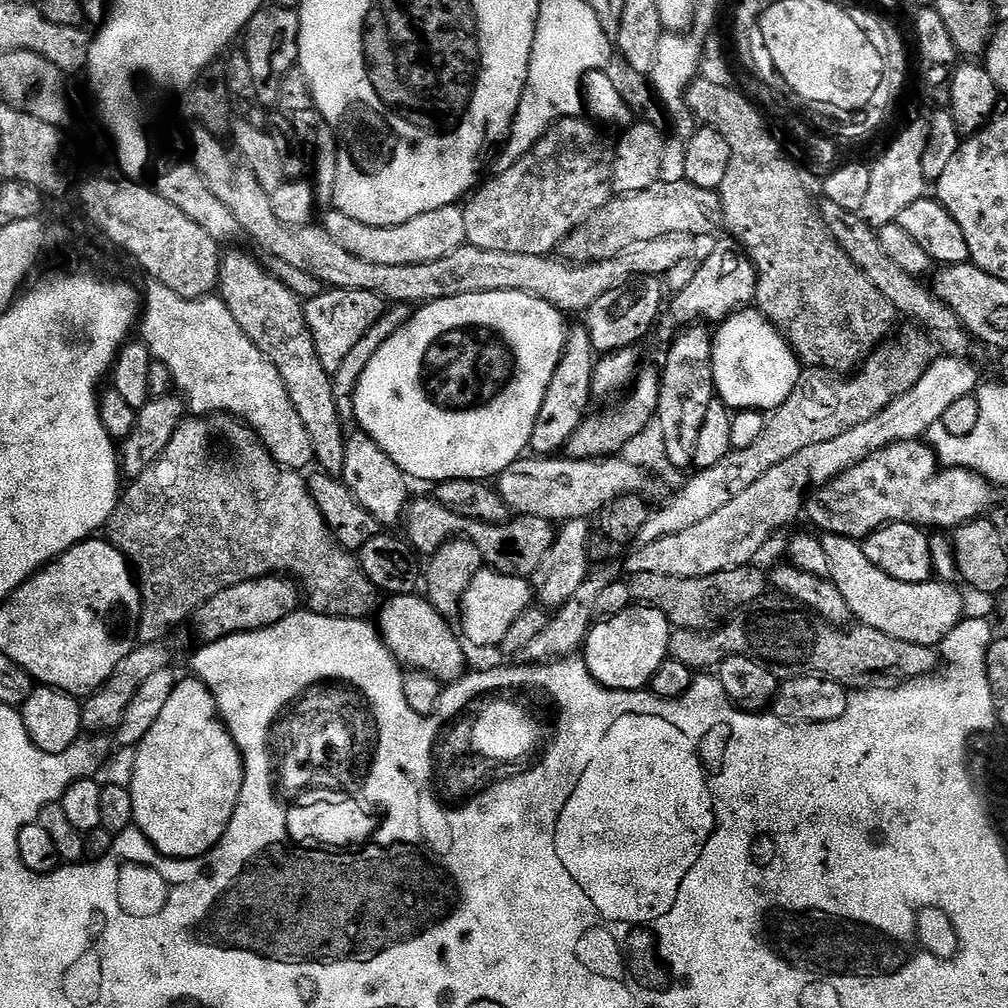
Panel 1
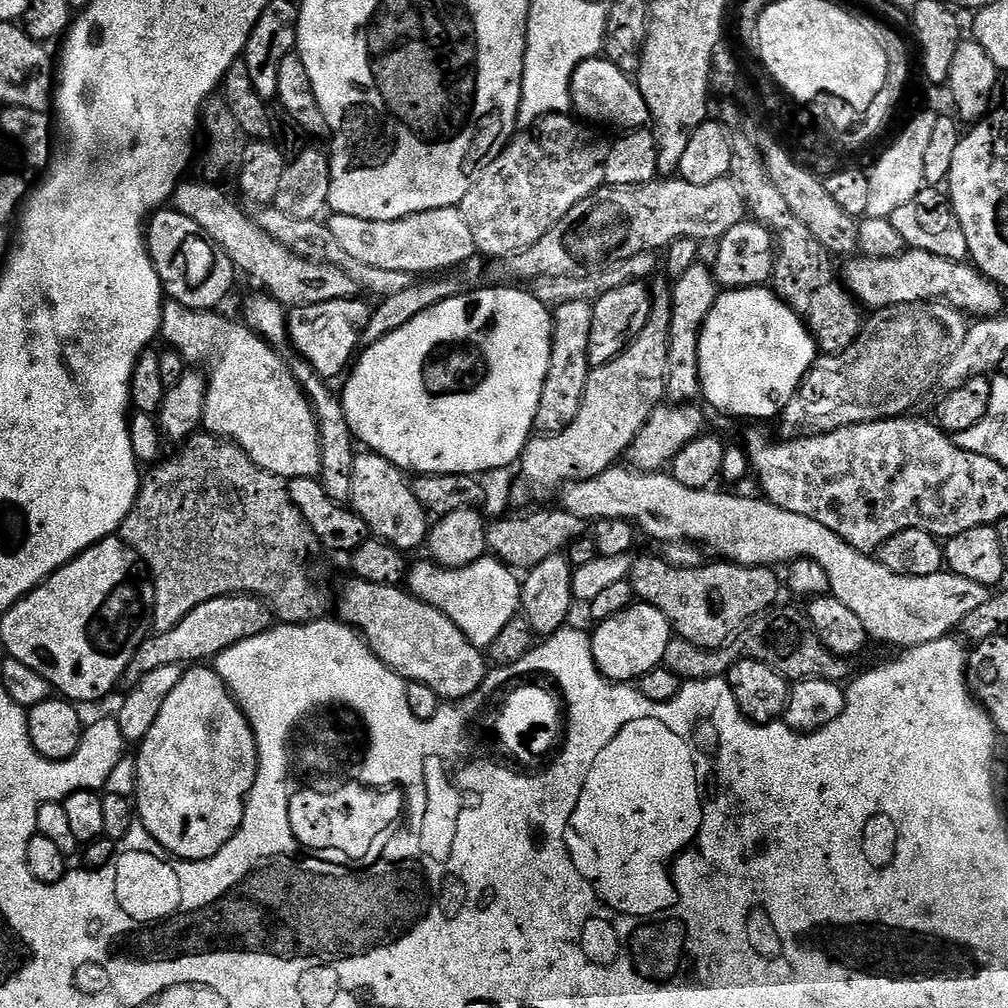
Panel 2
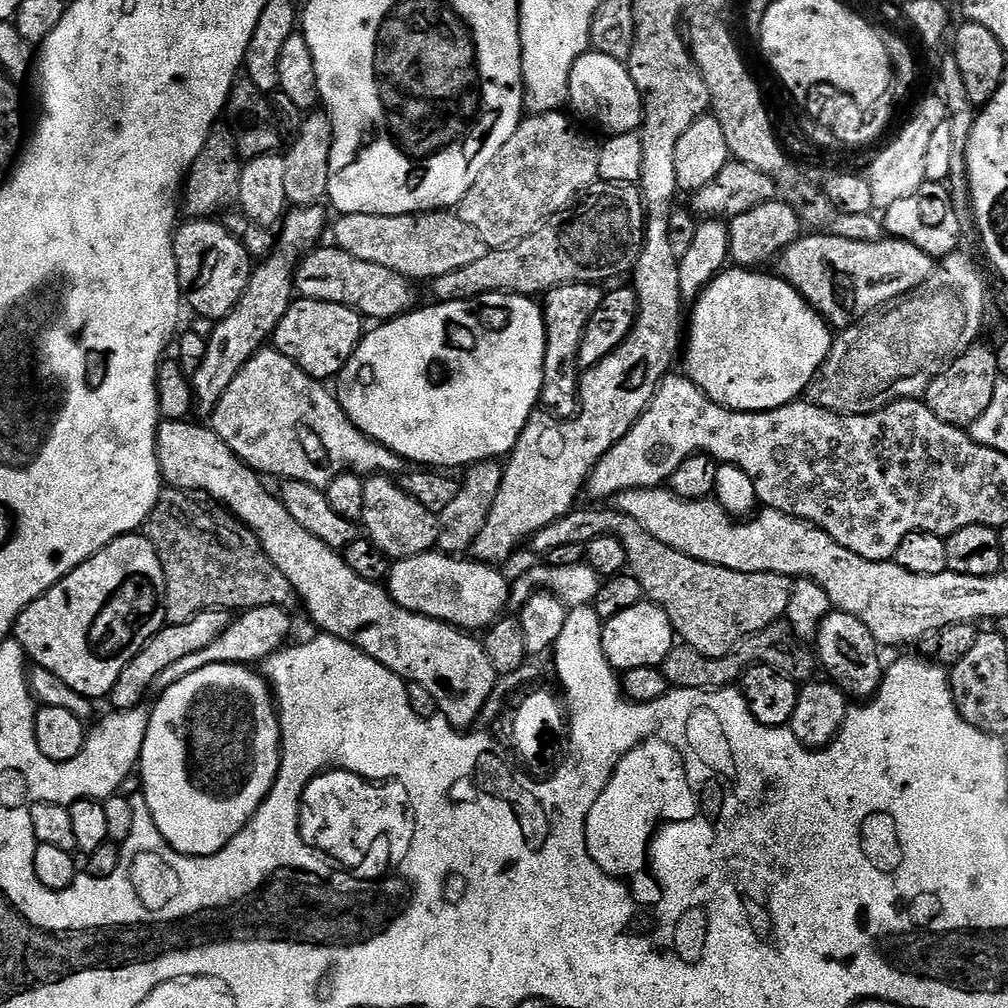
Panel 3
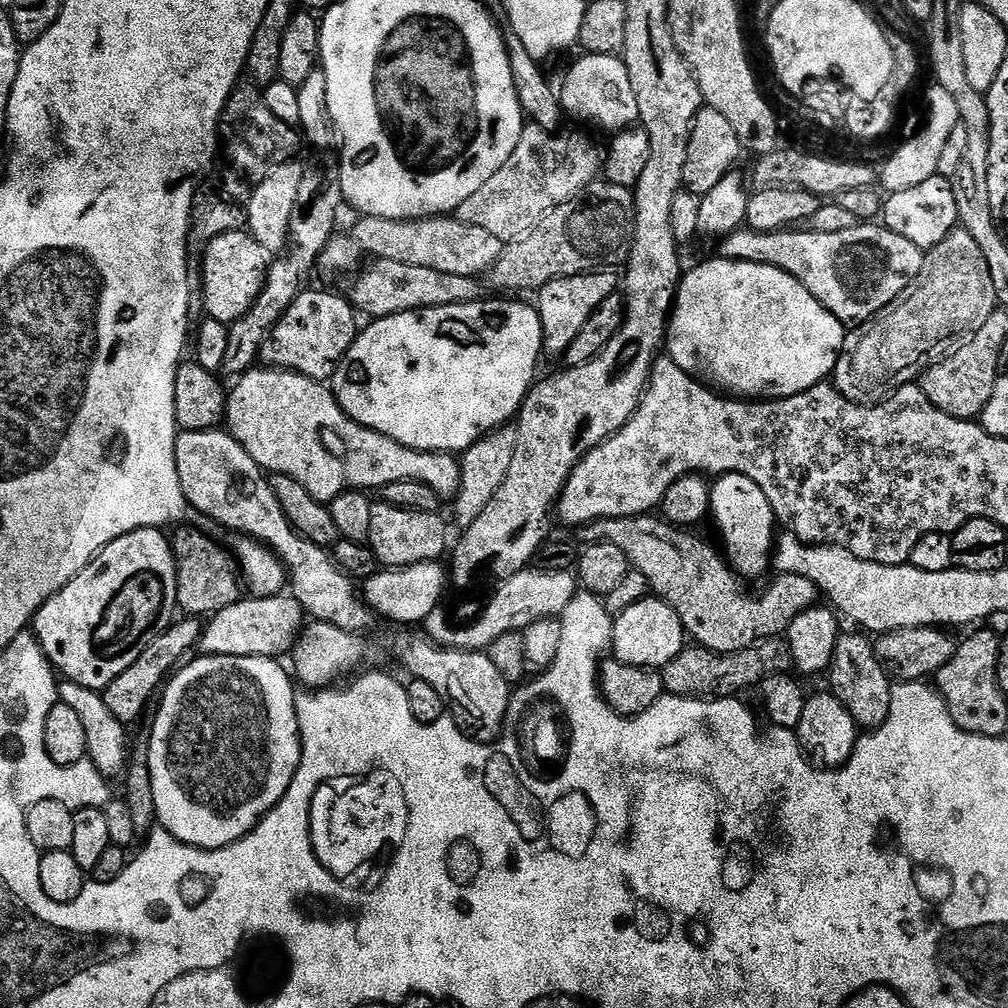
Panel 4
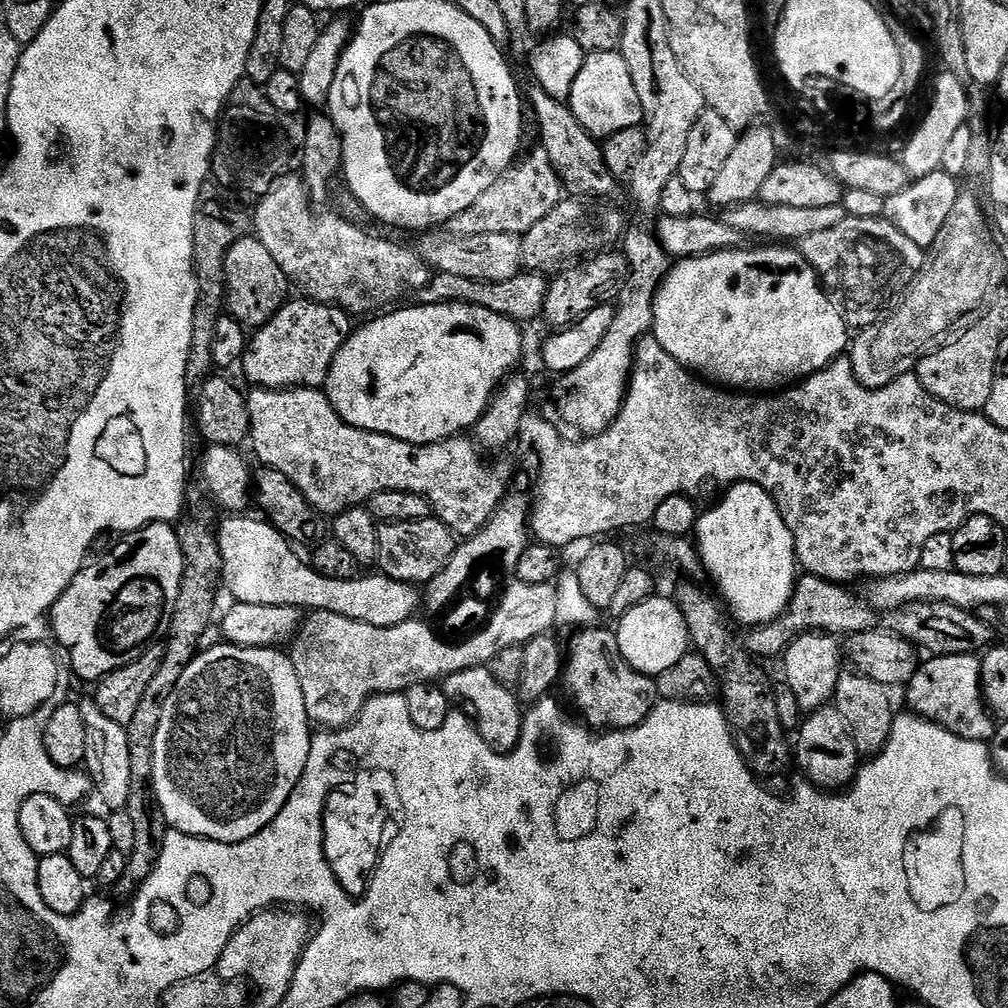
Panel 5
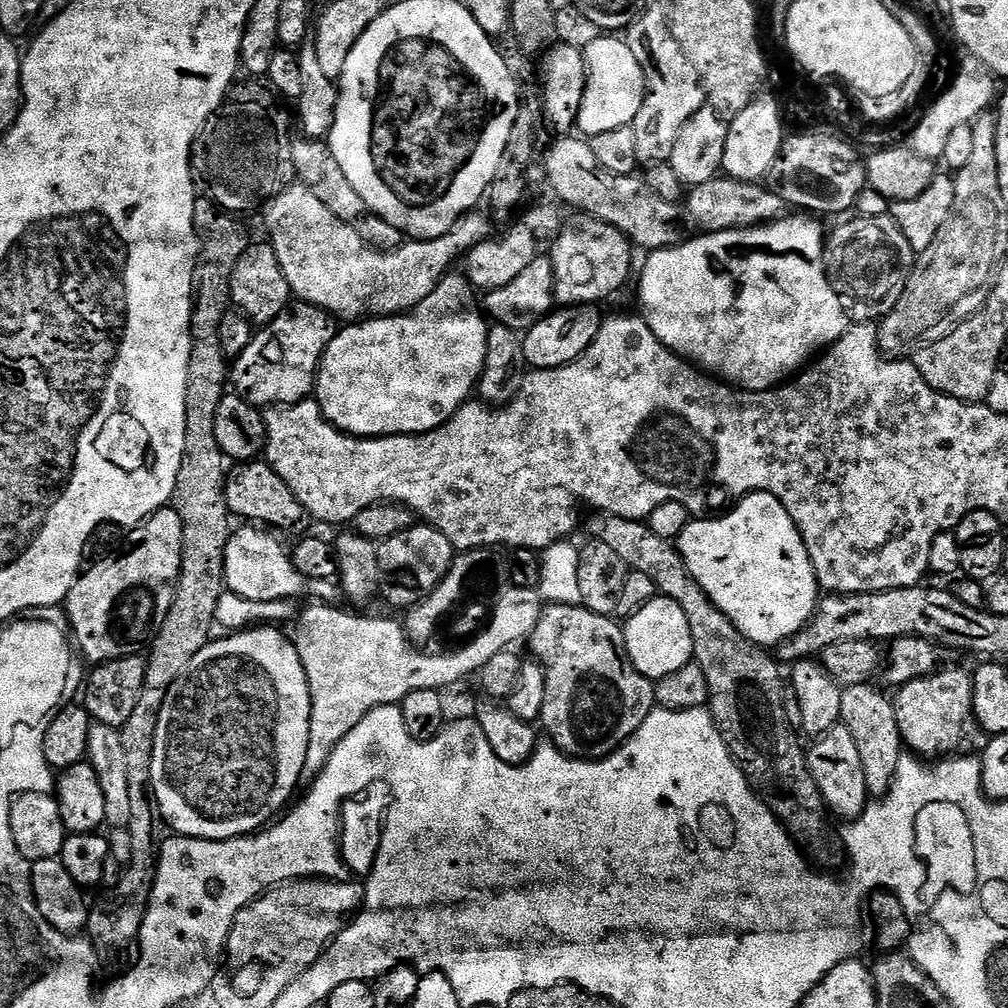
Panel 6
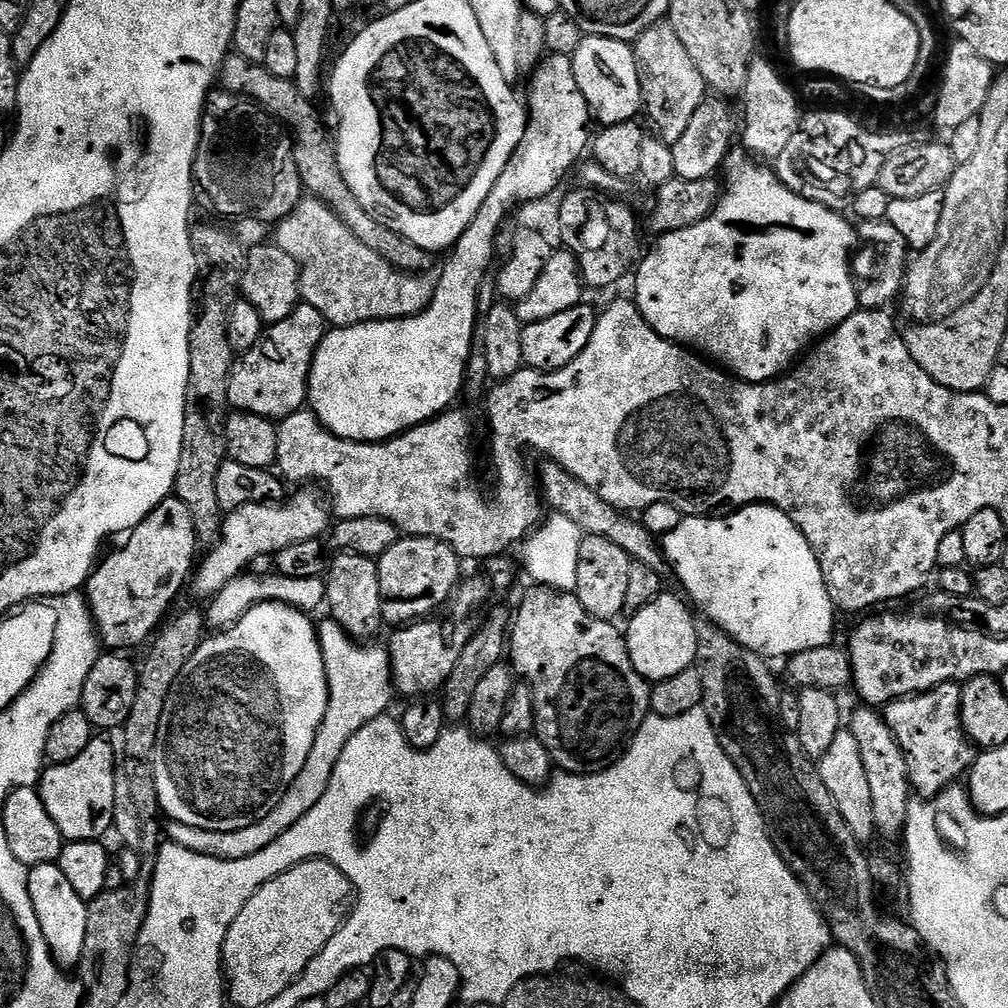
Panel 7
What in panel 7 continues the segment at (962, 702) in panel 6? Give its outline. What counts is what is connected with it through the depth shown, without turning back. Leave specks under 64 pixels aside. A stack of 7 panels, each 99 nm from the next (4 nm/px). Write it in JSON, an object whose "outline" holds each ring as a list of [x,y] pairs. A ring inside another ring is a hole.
{"outline":[[[959,683],[940,684],[928,692],[892,700],[883,705],[882,715],[906,754],[908,777],[917,797],[931,798],[953,787],[976,760],[978,749],[964,732],[960,717]]]}

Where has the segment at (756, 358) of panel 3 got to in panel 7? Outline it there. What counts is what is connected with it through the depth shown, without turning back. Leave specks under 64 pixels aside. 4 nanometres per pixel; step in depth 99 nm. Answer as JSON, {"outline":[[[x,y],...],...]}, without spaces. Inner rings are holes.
{"outline":[[[741,152],[728,153],[723,167],[722,195],[715,210],[694,226],[663,233],[652,253],[639,261],[634,272],[634,303],[662,338],[711,358],[737,381],[765,384],[785,375],[805,349],[858,310],[858,284],[852,274],[852,258],[858,243],[851,219],[844,220],[848,218],[833,208],[794,194],[771,167]]]}

